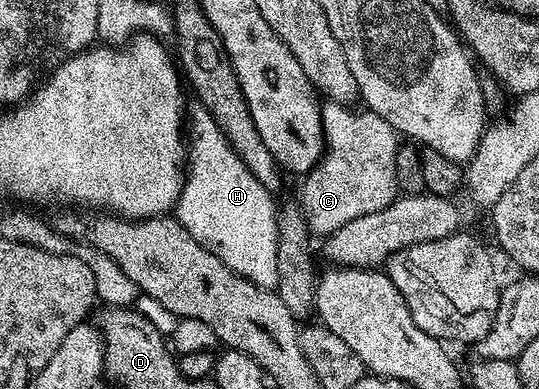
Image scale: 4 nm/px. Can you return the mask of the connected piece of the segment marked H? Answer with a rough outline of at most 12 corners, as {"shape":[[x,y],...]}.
{"shape":[[214,120],[189,136],[177,218],[274,289],[277,204]]}

